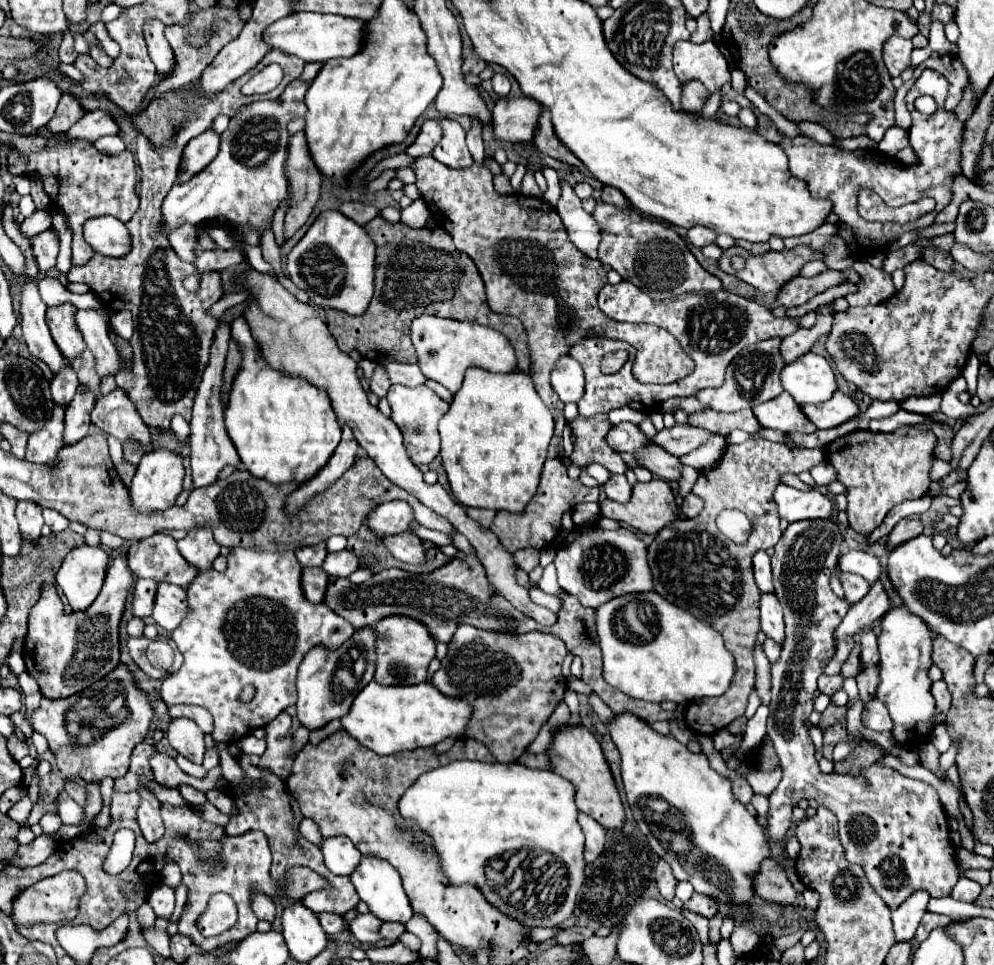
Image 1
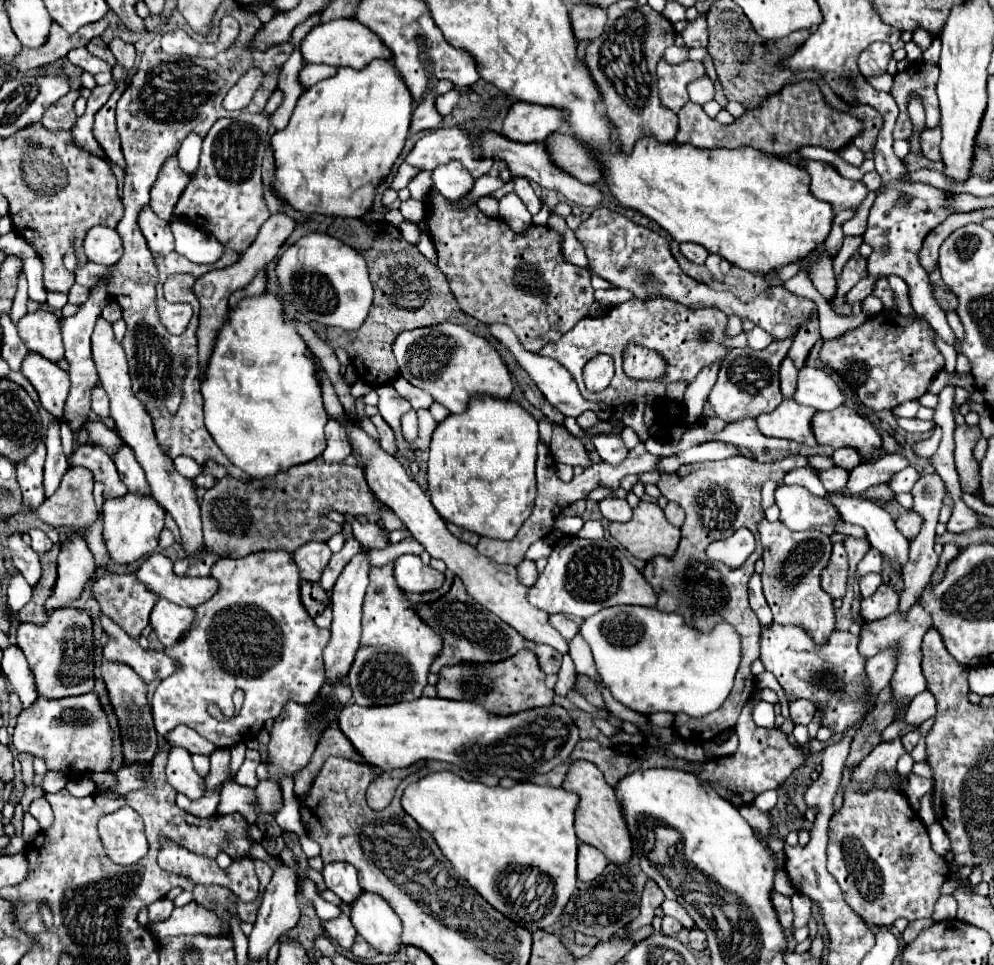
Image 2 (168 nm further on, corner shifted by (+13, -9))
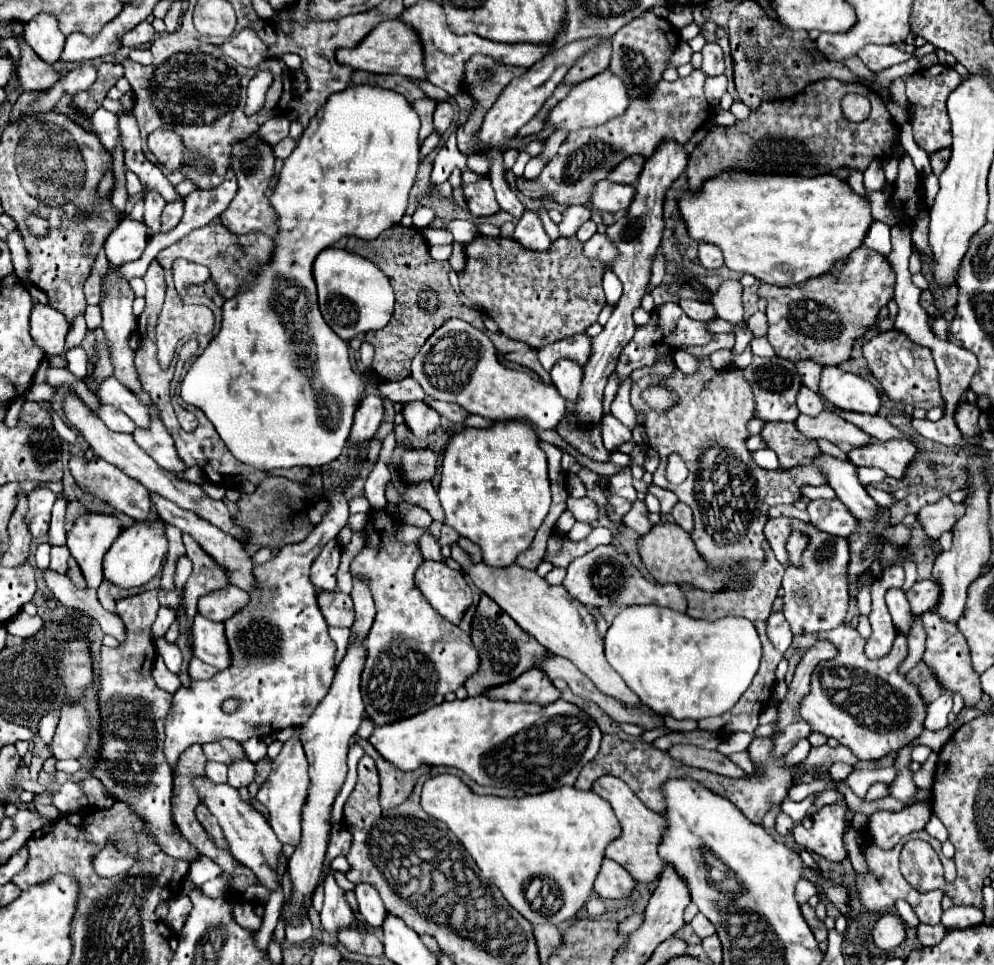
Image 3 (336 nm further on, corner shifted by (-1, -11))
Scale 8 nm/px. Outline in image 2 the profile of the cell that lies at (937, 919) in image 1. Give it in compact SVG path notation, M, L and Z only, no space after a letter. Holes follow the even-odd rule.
M922 918L922 920L916 920L916 922L910 922L908 924L908 928L904 930L904 934L902 934L902 938L904 938L904 942L908 944L908 942L912 942L922 930L926 930L928 926L932 926L934 924L934 920L932 918Z

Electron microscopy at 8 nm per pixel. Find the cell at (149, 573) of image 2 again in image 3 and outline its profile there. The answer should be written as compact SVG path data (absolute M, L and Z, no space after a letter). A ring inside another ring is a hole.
M230 586L222 592L202 596L202 600L198 600L198 612L208 620L224 622L232 618L238 610L242 610L248 602L250 596L246 592L242 592L238 586Z

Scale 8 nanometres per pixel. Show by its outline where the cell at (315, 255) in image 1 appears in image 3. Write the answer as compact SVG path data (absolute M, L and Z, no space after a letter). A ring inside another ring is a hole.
M322 250L314 262L314 280L318 286L318 302L326 324L342 338L352 340L358 334L384 328L394 310L394 292L388 278L370 260L338 250Z

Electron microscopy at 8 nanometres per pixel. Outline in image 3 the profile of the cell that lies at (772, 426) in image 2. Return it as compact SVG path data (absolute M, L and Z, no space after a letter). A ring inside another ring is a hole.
M824 410L816 418L800 414L798 420L794 422L796 428L810 438L828 438L832 444L836 444L842 452L850 452L858 446L870 444L870 436L862 432L858 426L842 420L836 412Z

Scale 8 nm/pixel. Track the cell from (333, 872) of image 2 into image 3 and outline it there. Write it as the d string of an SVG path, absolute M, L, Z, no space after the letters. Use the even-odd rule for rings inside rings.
M358 884L354 894L360 904L360 918L372 928L382 928L388 912L386 912L378 892L374 888L370 888L370 884Z

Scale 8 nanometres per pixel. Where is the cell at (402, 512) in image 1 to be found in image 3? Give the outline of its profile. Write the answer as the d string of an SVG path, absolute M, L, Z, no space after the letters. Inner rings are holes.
M362 644L348 646L346 658L336 670L332 688L328 696L318 704L318 708L312 712L306 724L300 728L286 728L278 732L278 740L290 740L298 738L304 746L308 764L310 764L310 788L306 796L306 804L302 810L302 840L296 846L292 858L290 858L290 880L292 880L292 900L288 908L284 910L284 920L298 922L296 916L302 912L302 902L314 892L320 866L326 854L326 846L330 840L330 828L332 828L332 804L346 780L346 754L348 754L348 740L358 730L362 718L364 718L364 704L360 696L360 674L362 664L366 660L366 648Z

